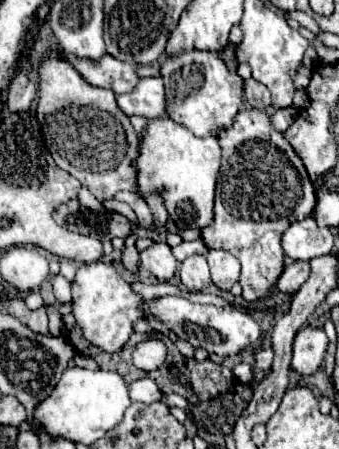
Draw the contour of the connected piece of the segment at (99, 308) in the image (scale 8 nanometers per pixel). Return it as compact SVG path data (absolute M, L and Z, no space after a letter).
M103 262L81 264L73 280L73 316L83 336L105 352L117 352L125 346L133 332L133 322L141 318L141 296L137 296L129 284L115 272L113 266Z

